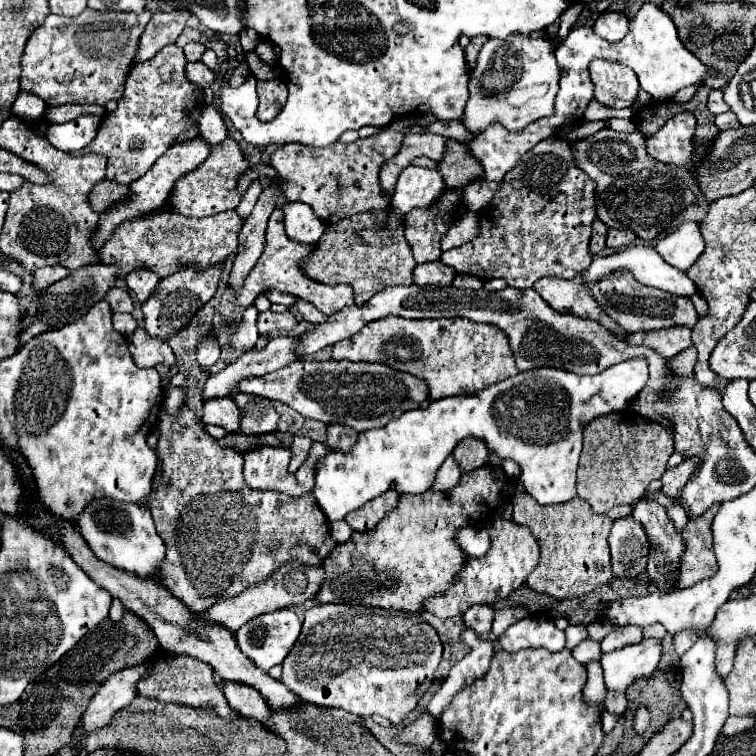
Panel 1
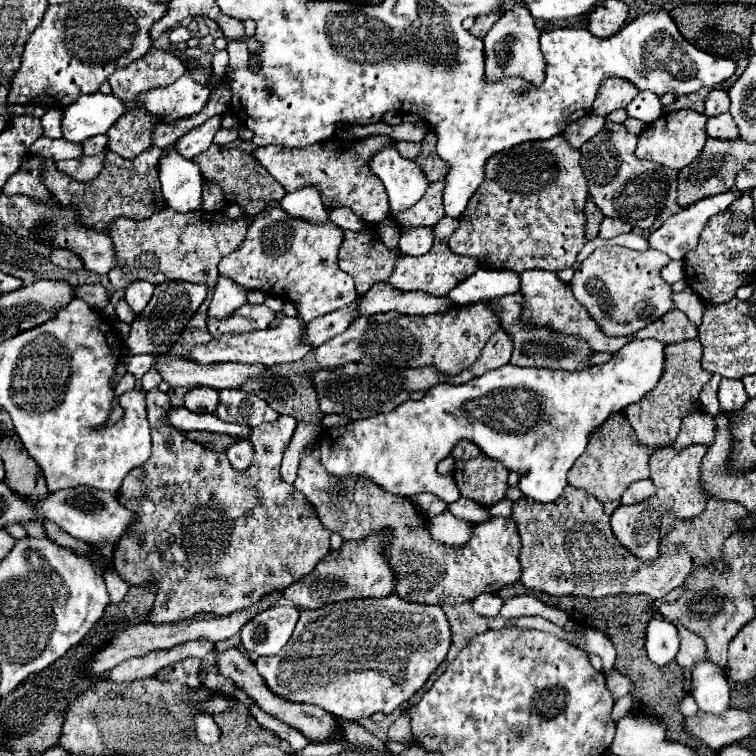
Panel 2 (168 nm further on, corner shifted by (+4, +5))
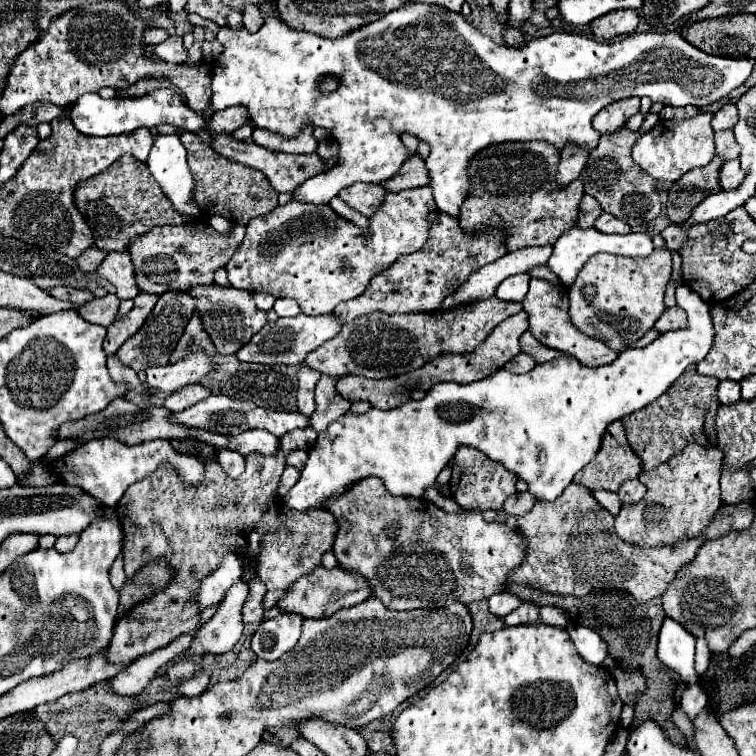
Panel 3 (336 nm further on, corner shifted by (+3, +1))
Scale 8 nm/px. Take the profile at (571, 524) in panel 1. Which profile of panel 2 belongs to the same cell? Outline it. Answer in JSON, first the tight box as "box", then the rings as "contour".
{"box":[512,485,748,599],"contour":[[[568,485],[560,499],[552,503],[536,503],[532,499],[514,503],[512,519],[516,521],[522,539],[520,583],[548,595],[606,597],[642,593],[650,599],[662,599],[680,587],[698,565],[720,557],[724,541],[738,531],[738,523],[744,515],[748,515],[746,507],[736,501],[710,499],[702,515],[676,521],[660,543],[660,557],[652,563],[644,563],[614,537],[610,515],[604,513],[604,505],[588,495],[588,491]]]}

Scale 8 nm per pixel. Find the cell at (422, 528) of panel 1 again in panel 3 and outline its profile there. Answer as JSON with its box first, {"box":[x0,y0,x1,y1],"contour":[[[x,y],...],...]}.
{"box":[277,565,373,619],"contour":[[[319,565],[309,575],[297,579],[297,583],[293,583],[293,587],[287,591],[287,595],[277,601],[277,607],[281,607],[287,613],[297,613],[297,615],[303,615],[309,619],[321,619],[321,617],[333,615],[335,611],[339,611],[343,607],[353,607],[353,605],[369,599],[371,595],[373,595],[373,587],[361,573],[345,569],[341,565],[335,569],[325,569]]]}

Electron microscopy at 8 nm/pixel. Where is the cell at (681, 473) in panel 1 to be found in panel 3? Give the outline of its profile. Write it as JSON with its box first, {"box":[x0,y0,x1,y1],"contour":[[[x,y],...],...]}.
{"box":[615,443,723,547],"contour":[[[689,443],[683,451],[665,461],[665,465],[661,463],[651,471],[643,471],[639,481],[647,487],[647,493],[641,501],[623,505],[621,513],[615,517],[615,533],[623,541],[641,547],[673,545],[683,537],[697,537],[709,525],[709,519],[713,519],[721,505],[721,463],[723,455],[717,447],[701,447],[697,443]]]}

